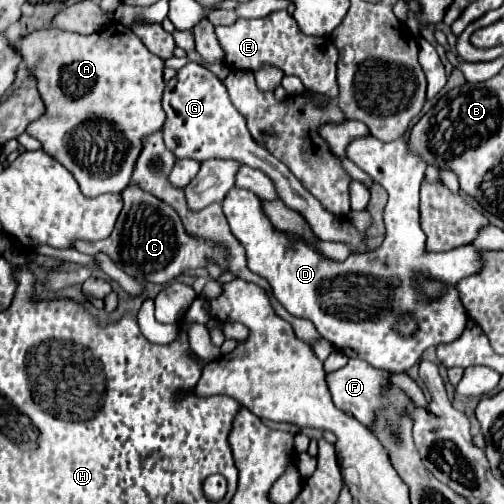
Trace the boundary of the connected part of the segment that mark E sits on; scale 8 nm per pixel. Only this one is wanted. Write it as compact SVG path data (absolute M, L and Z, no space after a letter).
M287 10L275 13L258 20L238 20L232 26L216 26L216 36L226 52L224 62L234 70L256 70L262 64L274 64L284 70L284 74L294 74L302 84L316 92L326 94L328 98L338 96L336 84L336 62L338 48L330 38L312 38L298 30L298 25Z

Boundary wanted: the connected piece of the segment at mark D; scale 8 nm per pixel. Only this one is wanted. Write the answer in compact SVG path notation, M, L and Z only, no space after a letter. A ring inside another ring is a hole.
M372 136L358 138L358 140L350 142L346 152L354 164L358 164L364 172L368 172L374 178L374 182L378 182L388 192L388 204L384 208L386 238L384 238L382 246L376 248L374 252L370 252L366 256L348 256L344 262L332 262L328 258L320 258L320 254L316 254L306 244L302 244L294 238L288 238L284 232L276 230L262 210L262 200L246 188L230 190L230 194L222 202L224 216L230 224L232 234L246 248L248 268L270 282L272 294L292 316L312 320L318 334L322 338L330 340L336 346L336 350L340 350L348 358L362 358L370 366L382 368L382 370L408 372L420 360L420 352L424 352L431 346L451 343L464 332L468 316L464 314L464 308L456 294L456 284L462 278L482 270L482 250L476 246L462 246L462 248L454 248L454 250L438 252L438 254L434 254L434 252L428 254L424 250L424 232L420 228L420 212L418 212L418 190L420 190L420 182L424 178L424 170L428 164L420 156L416 156L408 150L406 136L402 136L394 142L380 142ZM414 272L420 272L424 276L432 276L432 278L444 282L446 284L444 298L440 298L440 302L432 302L432 306L424 306L424 302L416 302L416 286L414 286L414 278L412 278ZM400 310L412 310L412 314L416 314L416 320L420 322L420 330L412 338L400 338L392 330Z

